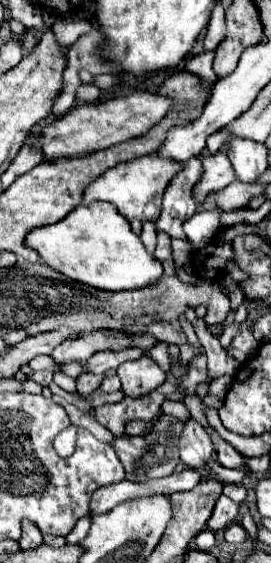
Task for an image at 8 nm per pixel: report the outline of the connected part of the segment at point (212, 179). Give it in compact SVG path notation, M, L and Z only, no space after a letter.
M223 145L223 149L219 149L215 155L207 155L203 157L203 177L199 179L199 183L193 189L193 197L195 197L195 205L197 209L205 209L205 201L209 197L209 193L221 191L223 187L227 187L229 183L235 181L235 173L231 169L231 161L227 157L227 145Z

